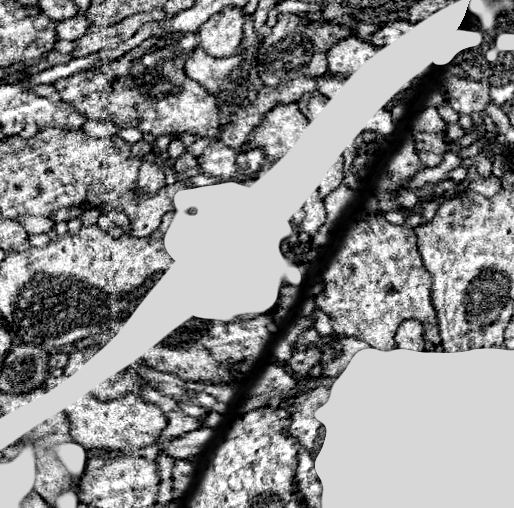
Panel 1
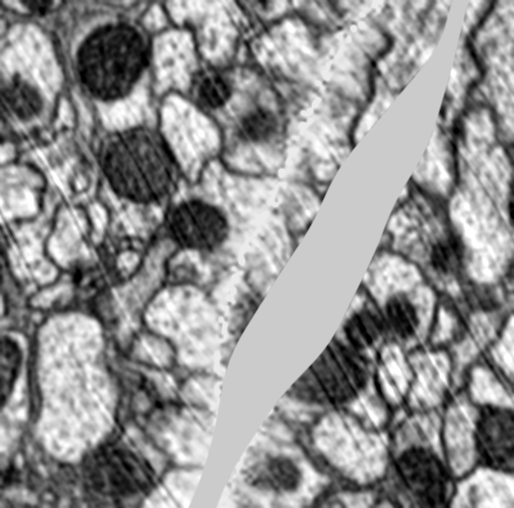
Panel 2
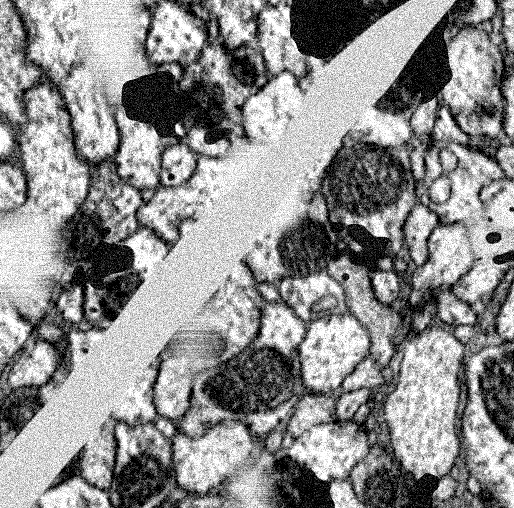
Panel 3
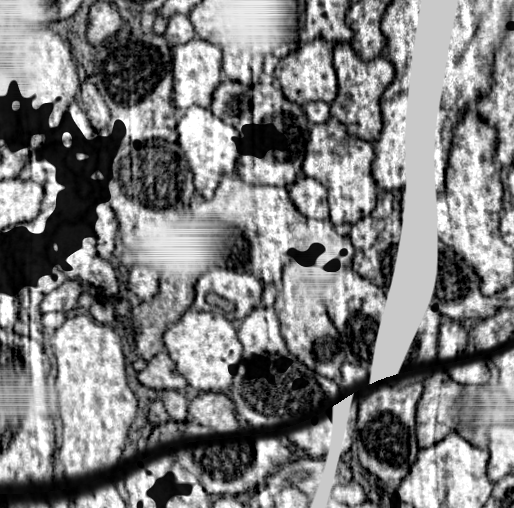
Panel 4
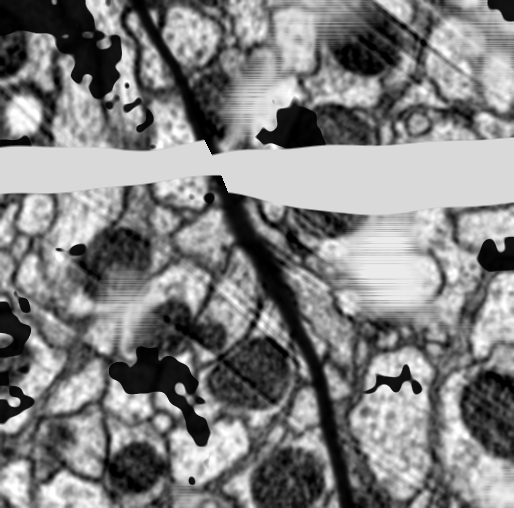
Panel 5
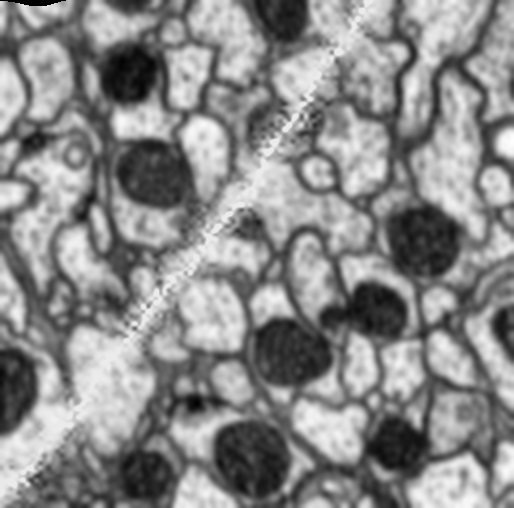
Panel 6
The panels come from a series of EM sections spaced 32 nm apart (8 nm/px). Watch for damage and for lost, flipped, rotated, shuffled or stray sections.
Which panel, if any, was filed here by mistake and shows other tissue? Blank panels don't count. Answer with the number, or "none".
1

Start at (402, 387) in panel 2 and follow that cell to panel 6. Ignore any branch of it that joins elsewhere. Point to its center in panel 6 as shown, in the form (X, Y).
(360, 373)

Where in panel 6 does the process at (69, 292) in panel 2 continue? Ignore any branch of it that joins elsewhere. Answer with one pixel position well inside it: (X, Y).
(62, 301)

